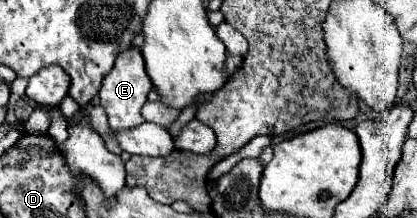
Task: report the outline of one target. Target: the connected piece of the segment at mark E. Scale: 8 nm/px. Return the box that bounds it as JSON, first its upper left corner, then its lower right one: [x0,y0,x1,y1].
[99,47,153,131]

